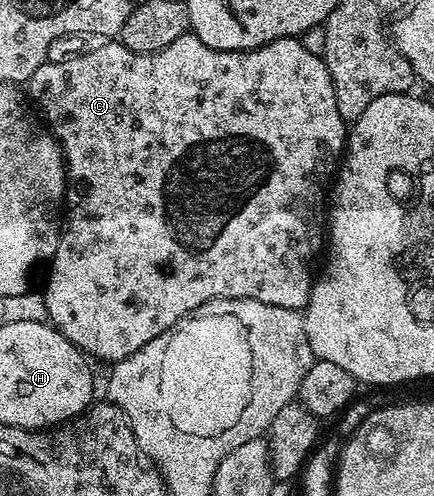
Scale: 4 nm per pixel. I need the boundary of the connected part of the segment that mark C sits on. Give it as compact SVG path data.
M188 32L177 40L173 40L173 44L169 44L169 48L161 48L161 52L153 52L152 54L133 52L129 48L125 48L123 43L118 40L103 40L100 42L103 42L100 46L95 46L92 50L85 51L84 54L75 54L72 58L63 58L60 62L54 62L54 60L43 62L41 68L37 68L37 72L33 72L29 83L32 98L30 98L30 101L32 103L35 101L39 105L40 112L47 117L48 123L46 122L46 125L53 128L55 137L59 139L59 147L63 149L63 160L67 164L65 225L62 227L59 236L57 252L49 260L51 271L47 274L47 287L42 287L41 290L43 308L50 325L54 326L56 330L60 330L77 349L82 350L84 354L92 359L100 358L103 362L114 364L125 360L129 356L133 356L133 352L145 348L145 344L149 344L149 340L161 336L161 332L173 328L173 324L177 324L182 318L188 317L197 308L204 306L205 303L212 302L218 298L261 300L261 304L302 311L306 307L311 295L311 284L313 281L311 261L318 254L320 257L321 251L325 246L325 203L329 198L329 187L336 177L337 167L340 165L345 153L349 137L348 123L344 122L341 112L337 112L337 96L333 92L333 80L329 76L329 68L323 62L322 57L309 52L309 48L305 48L299 38L273 40L261 48L253 48L252 50L218 50L217 48L209 48L209 44L205 44L198 36Z

